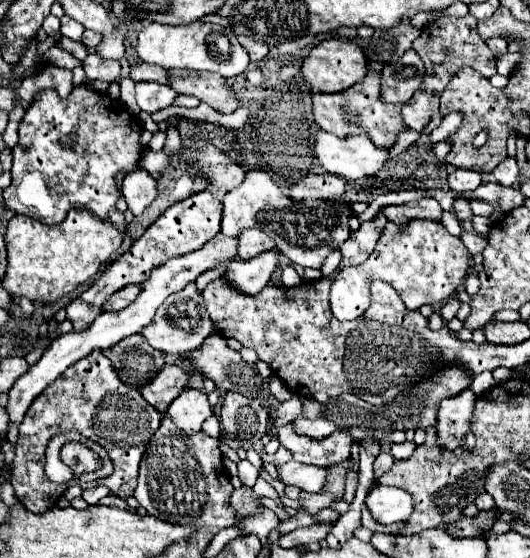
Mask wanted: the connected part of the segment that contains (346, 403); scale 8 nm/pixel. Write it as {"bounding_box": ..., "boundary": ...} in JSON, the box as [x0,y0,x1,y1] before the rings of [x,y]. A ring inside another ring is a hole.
{"bounding_box":[295,367,471,441],"boundary":[[[445,367],[443,371],[437,371],[433,377],[423,379],[421,383],[413,385],[411,389],[403,391],[401,395],[397,395],[391,403],[385,403],[381,407],[377,405],[369,405],[365,401],[361,401],[357,395],[353,393],[345,393],[339,395],[335,399],[331,399],[329,403],[319,403],[311,397],[305,397],[305,411],[299,419],[295,419],[295,431],[299,435],[307,435],[311,439],[325,439],[327,435],[335,433],[335,431],[347,431],[353,439],[361,441],[363,437],[373,437],[373,439],[383,439],[387,435],[391,435],[391,431],[401,429],[427,429],[431,425],[435,425],[437,419],[437,411],[439,411],[439,403],[445,397],[453,397],[459,391],[467,389],[471,385],[471,377],[461,369],[461,367]]]}

